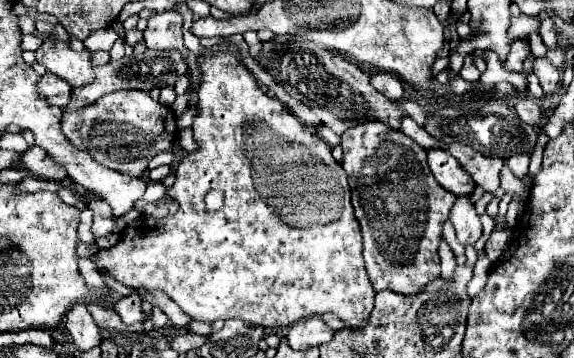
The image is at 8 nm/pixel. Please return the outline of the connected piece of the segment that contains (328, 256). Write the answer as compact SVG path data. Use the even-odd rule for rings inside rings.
M229 41L215 45L211 53L203 53L197 57L197 67L201 71L201 75L199 75L201 87L199 87L199 103L197 103L199 115L195 117L195 123L193 123L193 137L199 143L199 149L195 153L187 153L181 157L177 169L175 169L175 175L177 175L175 185L165 191L163 199L159 199L161 203L177 203L177 211L163 219L155 219L151 215L139 215L135 221L131 221L123 229L121 239L113 247L99 249L91 257L97 271L107 273L117 283L127 285L135 291L159 289L159 291L167 293L183 309L183 313L187 313L189 317L193 317L197 321L205 321L209 325L219 319L223 319L223 321L241 319L251 325L261 325L265 329L285 329L287 331L299 319L335 313L337 317L347 321L347 327L353 331L357 331L357 327L365 327L369 313L373 309L375 289L371 287L371 283L367 279L367 271L365 271L365 263L363 263L363 255L361 255L361 247L363 247L361 231L357 227L357 219L355 219L353 207L351 207L351 195L349 195L351 189L347 183L347 173L333 159L331 147L321 137L313 135L313 131L309 127L305 127L301 121L297 121L291 115L291 111L287 109L287 105L283 105L277 99L267 97L261 91L261 87L257 85L257 79L243 65L237 45L233 45Z

